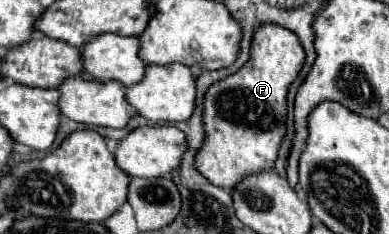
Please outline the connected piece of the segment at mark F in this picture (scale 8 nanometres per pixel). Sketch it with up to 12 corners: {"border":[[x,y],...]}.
{"border":[[254,31],[250,59],[204,93],[194,167],[232,189],[272,169],[298,37]]}

